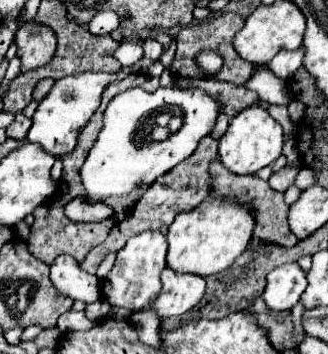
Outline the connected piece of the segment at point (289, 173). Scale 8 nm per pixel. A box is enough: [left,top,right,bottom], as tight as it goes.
[268,166,300,192]

